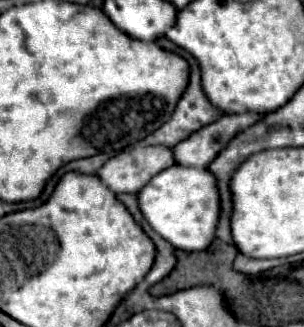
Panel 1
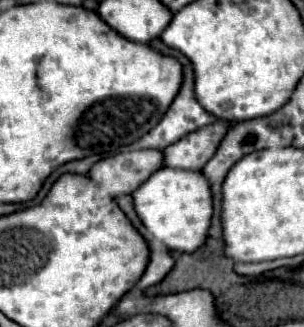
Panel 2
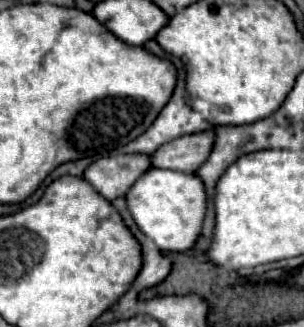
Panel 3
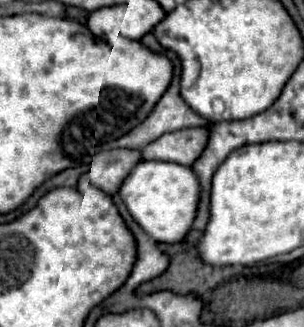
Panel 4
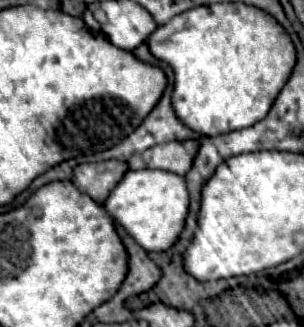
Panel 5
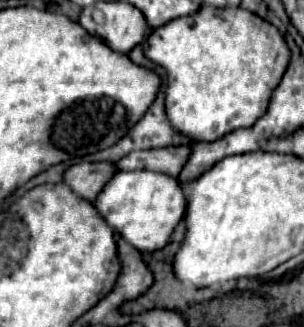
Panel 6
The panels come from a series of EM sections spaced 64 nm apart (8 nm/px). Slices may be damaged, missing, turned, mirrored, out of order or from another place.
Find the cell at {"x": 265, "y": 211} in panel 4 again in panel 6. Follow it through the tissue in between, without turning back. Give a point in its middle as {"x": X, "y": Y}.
{"x": 254, "y": 211}

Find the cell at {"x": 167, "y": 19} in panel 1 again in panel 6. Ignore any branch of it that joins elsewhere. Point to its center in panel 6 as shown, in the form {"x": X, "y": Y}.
{"x": 124, "y": 28}

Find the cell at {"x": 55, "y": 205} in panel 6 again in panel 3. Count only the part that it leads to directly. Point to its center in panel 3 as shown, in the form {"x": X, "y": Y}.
{"x": 90, "y": 260}

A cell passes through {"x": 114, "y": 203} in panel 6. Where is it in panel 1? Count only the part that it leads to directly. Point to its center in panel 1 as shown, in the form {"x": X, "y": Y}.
{"x": 182, "y": 203}

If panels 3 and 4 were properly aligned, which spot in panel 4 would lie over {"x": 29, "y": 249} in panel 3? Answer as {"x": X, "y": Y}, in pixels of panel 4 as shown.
{"x": 27, "y": 257}

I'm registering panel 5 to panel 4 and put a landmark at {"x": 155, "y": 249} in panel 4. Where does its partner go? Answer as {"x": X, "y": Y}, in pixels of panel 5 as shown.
{"x": 153, "y": 257}

